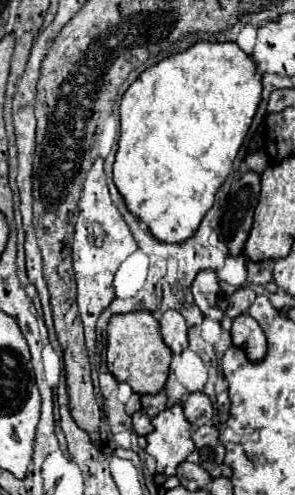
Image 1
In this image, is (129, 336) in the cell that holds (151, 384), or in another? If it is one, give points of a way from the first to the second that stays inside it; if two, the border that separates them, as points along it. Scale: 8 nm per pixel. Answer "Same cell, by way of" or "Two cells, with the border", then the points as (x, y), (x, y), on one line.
Same cell, by way of (142, 380)

